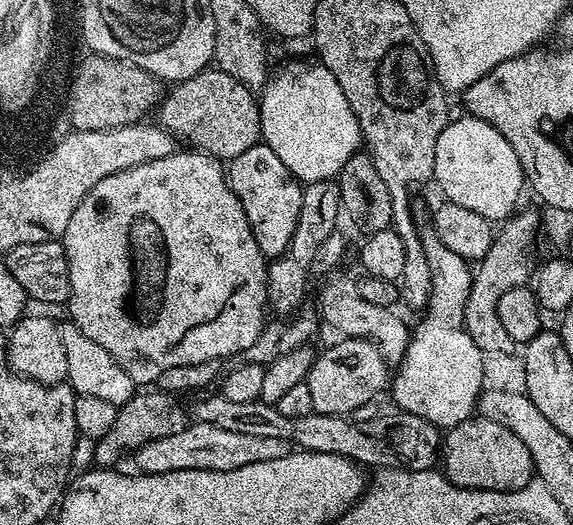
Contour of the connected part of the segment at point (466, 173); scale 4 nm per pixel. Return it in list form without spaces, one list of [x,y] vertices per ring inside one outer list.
[[[469,115],[461,116],[447,121],[440,139],[436,139],[433,184],[438,184],[449,204],[468,207],[468,211],[484,215],[491,223],[501,223],[514,216],[518,196],[524,190],[522,164],[512,151],[512,143],[496,127]]]

